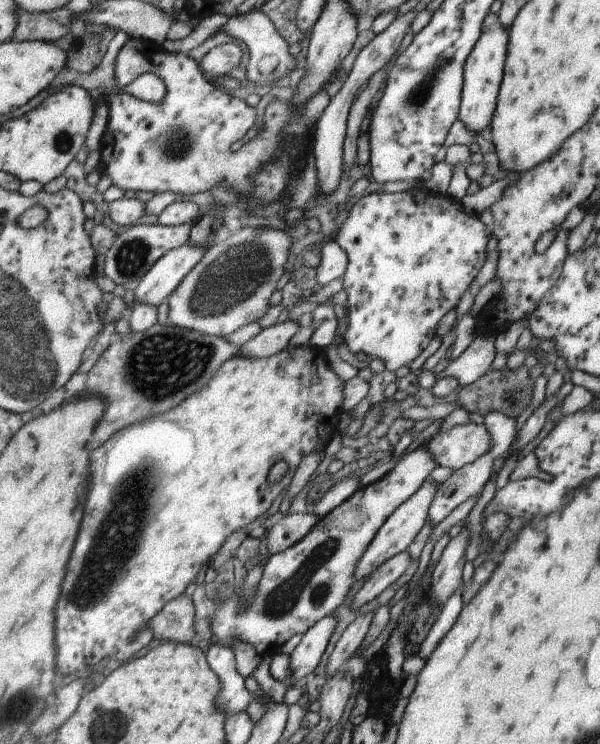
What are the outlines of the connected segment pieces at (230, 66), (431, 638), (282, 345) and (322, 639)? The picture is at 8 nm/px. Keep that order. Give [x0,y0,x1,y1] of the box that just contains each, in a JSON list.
[[200,43,245,77],[419,585,464,660],[238,320,304,358],[286,616,340,688]]

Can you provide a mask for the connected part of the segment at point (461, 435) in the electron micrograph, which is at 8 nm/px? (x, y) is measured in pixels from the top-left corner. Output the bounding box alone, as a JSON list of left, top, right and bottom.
[422,423,495,470]

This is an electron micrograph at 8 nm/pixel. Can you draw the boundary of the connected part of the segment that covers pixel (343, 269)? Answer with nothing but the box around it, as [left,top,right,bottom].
[319,240,350,286]

